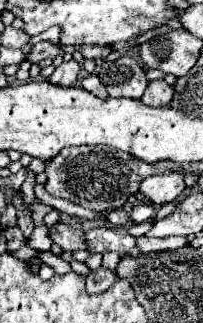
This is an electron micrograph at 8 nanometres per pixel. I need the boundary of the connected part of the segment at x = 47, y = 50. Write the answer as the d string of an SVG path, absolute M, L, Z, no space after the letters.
M38 42L34 44L32 48L32 54L30 54L30 62L40 62L44 58L56 58L56 56L62 56L66 62L72 58L70 52L64 52L60 46L56 46L54 42Z

